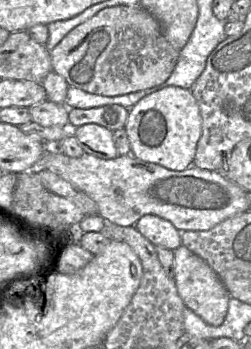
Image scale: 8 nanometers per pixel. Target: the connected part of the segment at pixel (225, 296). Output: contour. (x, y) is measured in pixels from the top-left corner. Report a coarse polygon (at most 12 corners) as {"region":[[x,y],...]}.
{"region":[[180,245],[175,283],[185,306],[220,326],[230,294],[201,257]]}

